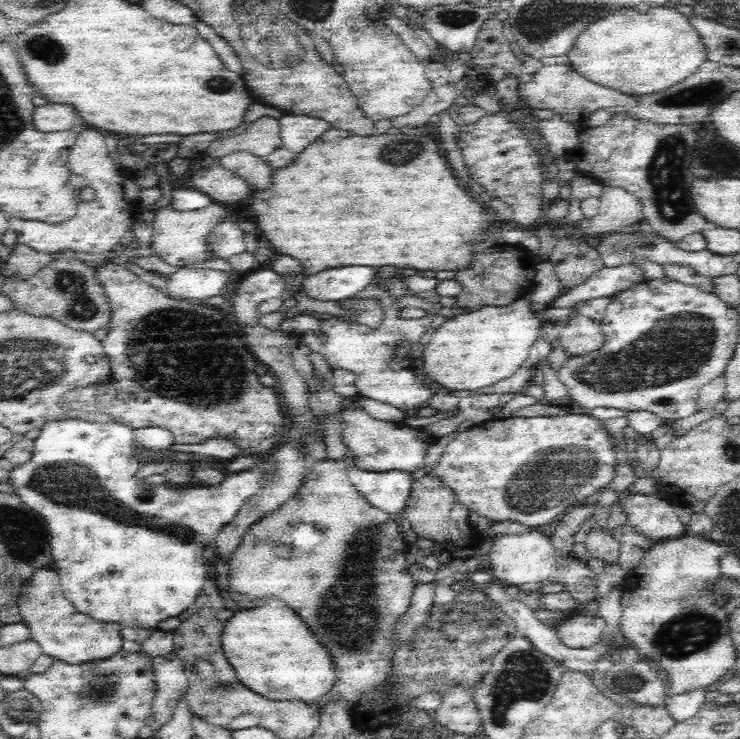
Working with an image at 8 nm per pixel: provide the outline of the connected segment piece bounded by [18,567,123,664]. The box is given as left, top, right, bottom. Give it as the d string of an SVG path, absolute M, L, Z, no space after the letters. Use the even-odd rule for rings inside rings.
M52 567L50 570L38 570L26 580L26 586L18 598L21 622L30 629L31 638L40 645L42 652L56 661L68 664L84 664L110 658L120 652L123 643L122 626L84 618L84 614L76 612L72 602L64 598L58 578L56 572L52 572Z

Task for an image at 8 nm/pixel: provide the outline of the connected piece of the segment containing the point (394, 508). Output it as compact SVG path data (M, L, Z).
M347 452L348 459L345 461L347 466L348 477L352 481L352 485L356 487L356 490L362 495L372 506L379 508L382 512L386 512L390 515L390 519L394 523L398 524L398 532L401 538L408 545L416 542L419 538L417 533L412 529L410 522L404 517L404 508L406 508L406 500L410 496L410 490L412 490L412 484L415 481L417 472L403 472L402 470L390 471L390 472L369 472L366 470L358 469L356 465L356 457Z

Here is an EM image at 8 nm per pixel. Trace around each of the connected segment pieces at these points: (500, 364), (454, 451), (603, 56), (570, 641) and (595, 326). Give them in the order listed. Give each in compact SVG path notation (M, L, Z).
M527 296L508 306L483 306L452 316L432 334L424 348L424 372L430 381L452 392L488 388L512 376L524 364L530 347L541 336L541 324L541 317L532 314Z
M574 412L565 416L494 418L459 433L446 446L440 462L428 475L438 475L469 512L484 516L492 524L511 521L530 529L544 526L583 503L588 496L608 489L616 476L616 442L602 423Z
M672 5L652 7L646 14L640 14L640 11L633 8L620 9L606 18L591 22L578 35L567 56L568 65L584 78L630 96L644 96L666 90L698 72L700 65L707 61L706 47L691 26L688 12L673 8Z
M598 615L590 619L572 619L555 628L555 632L562 644L570 648L586 648L602 636L605 626L606 621Z
M576 315L558 326L558 345L569 357L587 355L598 350L605 341L601 324L596 319Z

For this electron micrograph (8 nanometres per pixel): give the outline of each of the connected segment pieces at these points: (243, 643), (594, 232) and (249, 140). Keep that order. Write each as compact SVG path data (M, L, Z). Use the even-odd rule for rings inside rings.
M270 600L260 608L236 612L227 622L221 636L221 647L228 662L236 670L238 680L252 692L270 700L298 700L314 704L332 688L336 674L332 670L330 654L324 652L324 648L310 634L308 626L304 626L304 622L300 622L292 608L288 608L282 600Z
M604 185L599 199L600 208L596 216L584 218L576 224L586 239L600 239L600 236L613 232L628 233L643 220L640 201L622 188Z
M262 116L250 123L248 129L241 134L220 137L212 141L206 149L206 154L216 158L214 164L218 164L219 158L224 155L236 151L248 151L266 161L274 150L282 146L279 119Z

